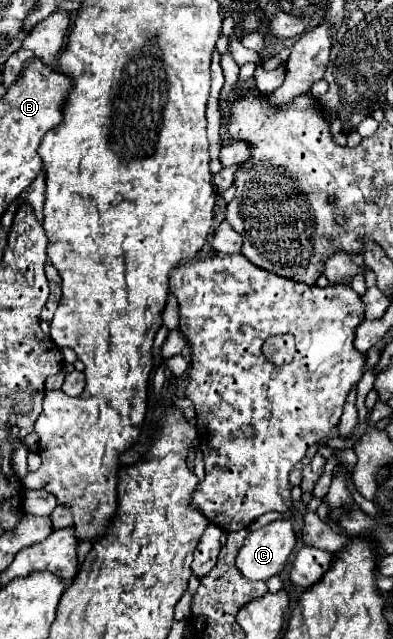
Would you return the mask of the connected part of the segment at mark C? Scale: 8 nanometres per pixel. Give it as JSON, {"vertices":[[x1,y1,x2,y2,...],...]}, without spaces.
{"vertices":[[275,520,247,536,237,554,237,568,247,580,269,580,285,568,295,544,291,522]]}

